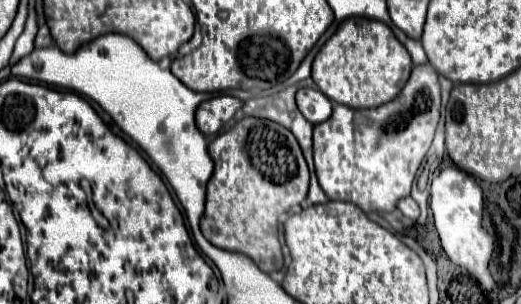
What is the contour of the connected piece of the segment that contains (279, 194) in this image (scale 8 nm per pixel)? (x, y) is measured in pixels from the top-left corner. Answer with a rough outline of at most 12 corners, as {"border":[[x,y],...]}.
{"border":[[243,117],[211,141],[205,239],[283,267],[309,191],[297,139]]}

